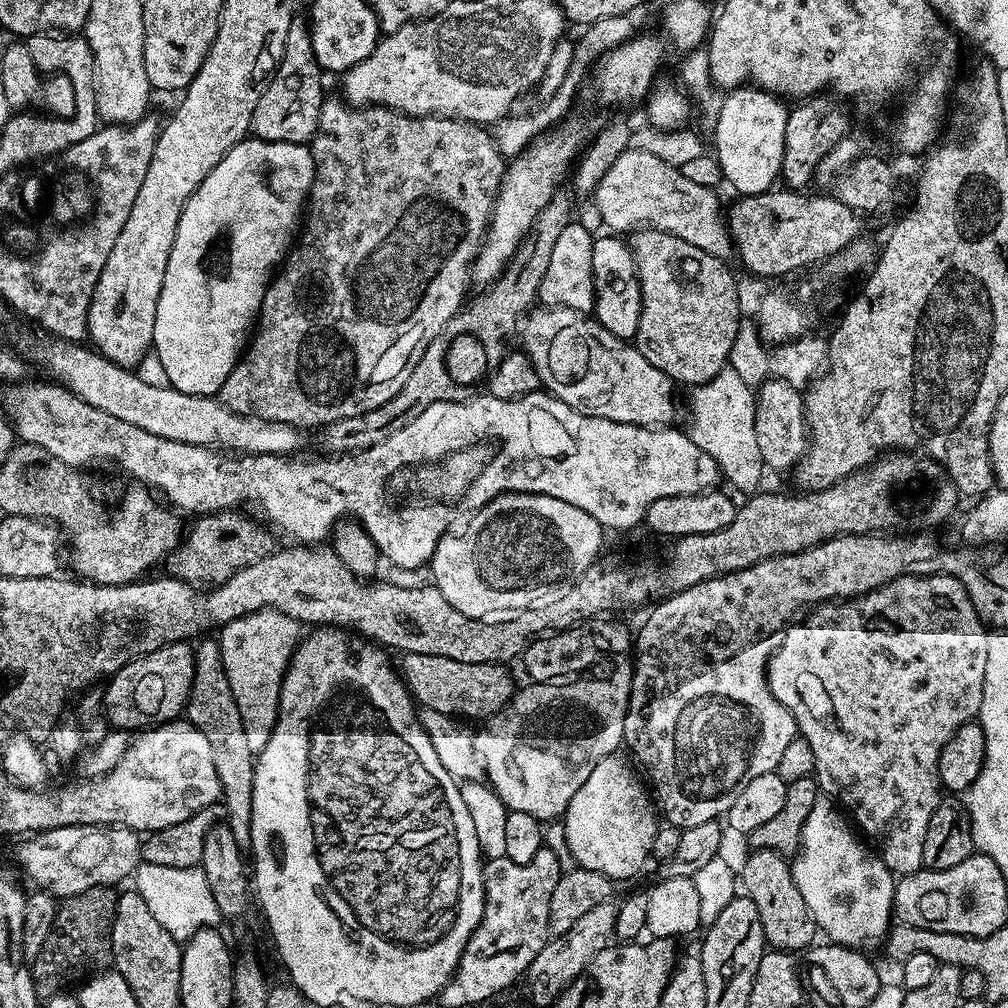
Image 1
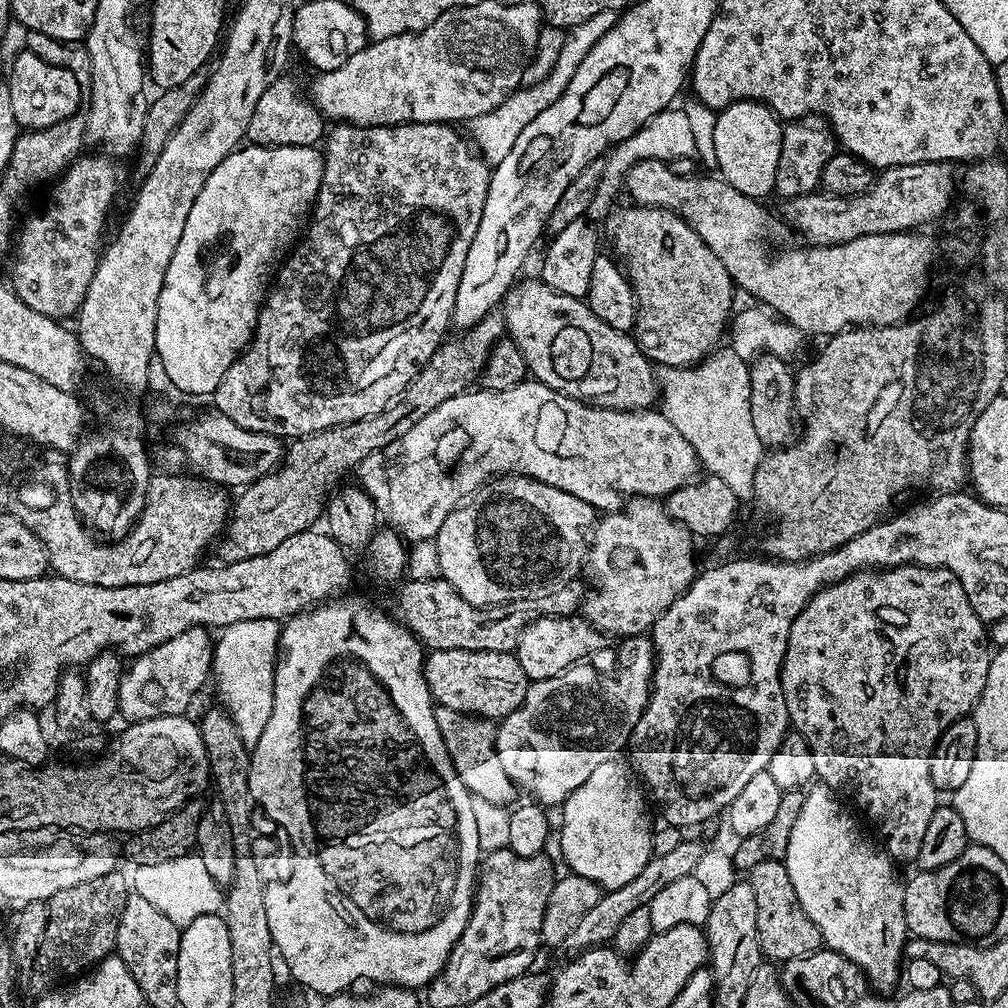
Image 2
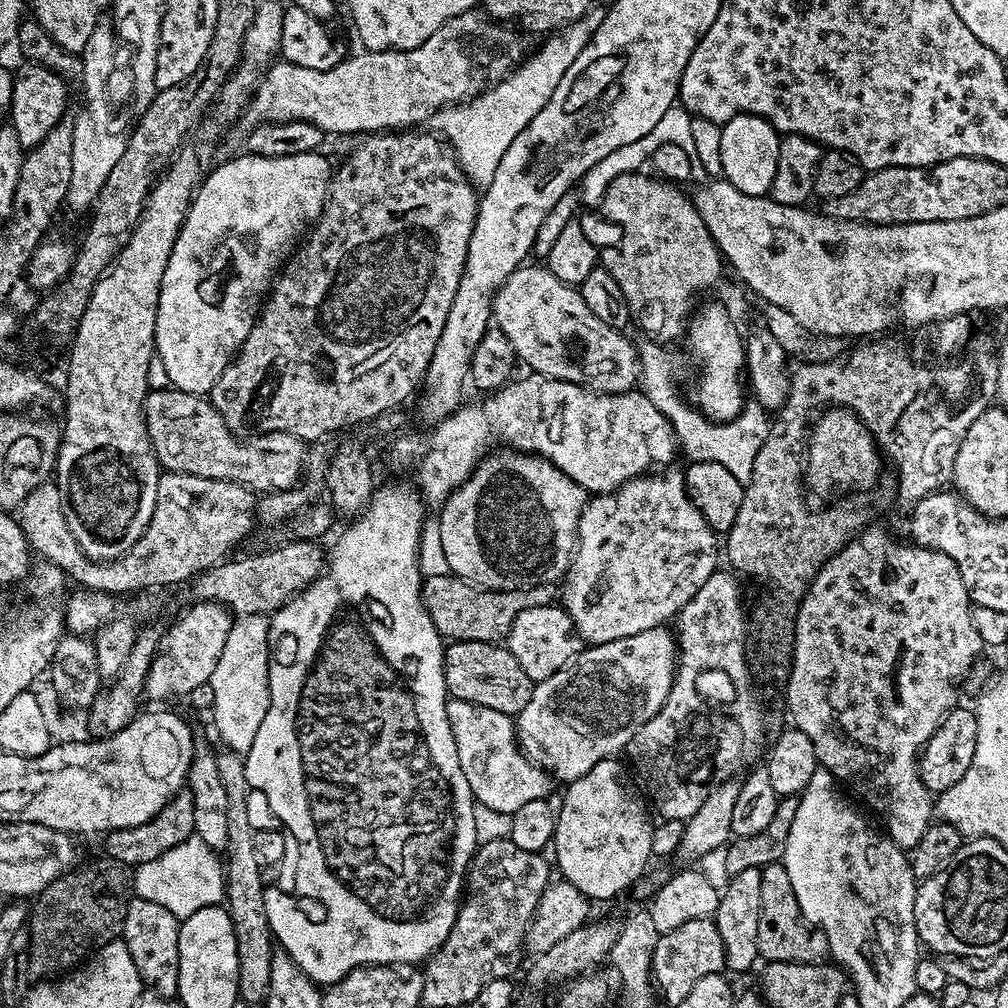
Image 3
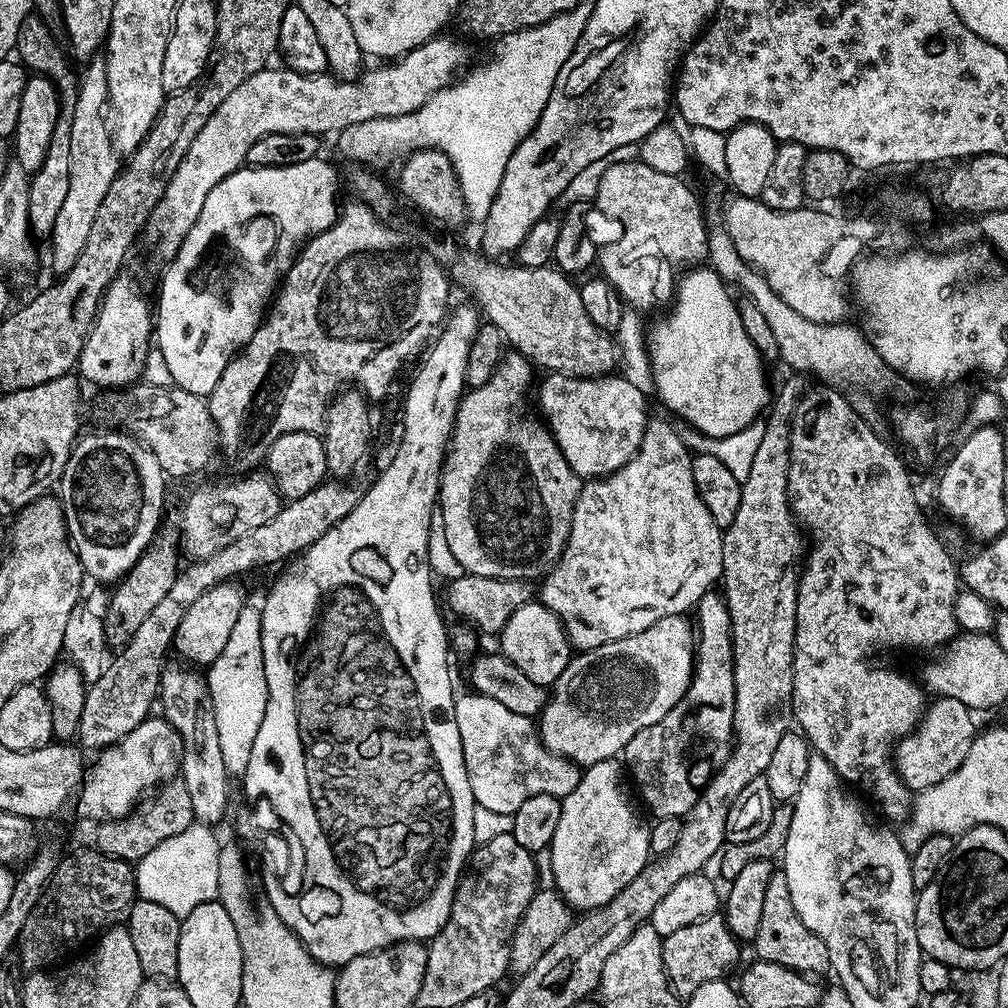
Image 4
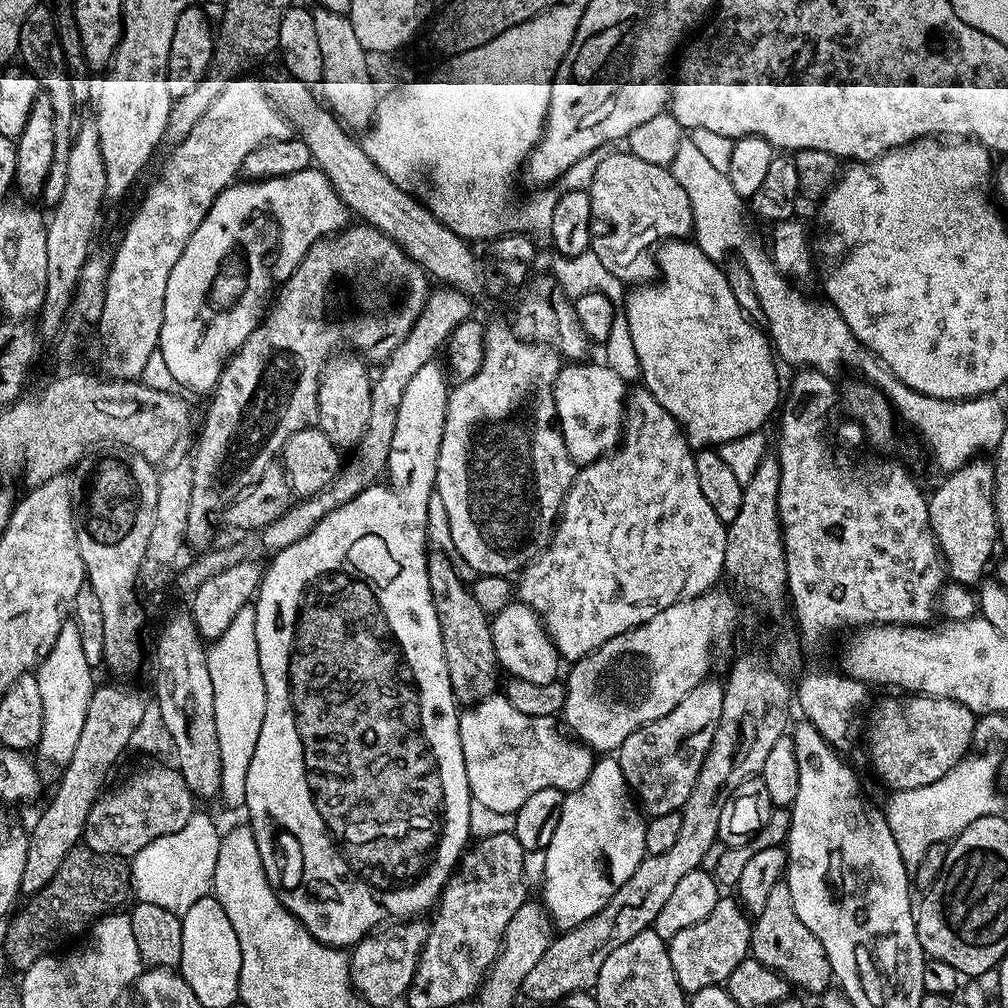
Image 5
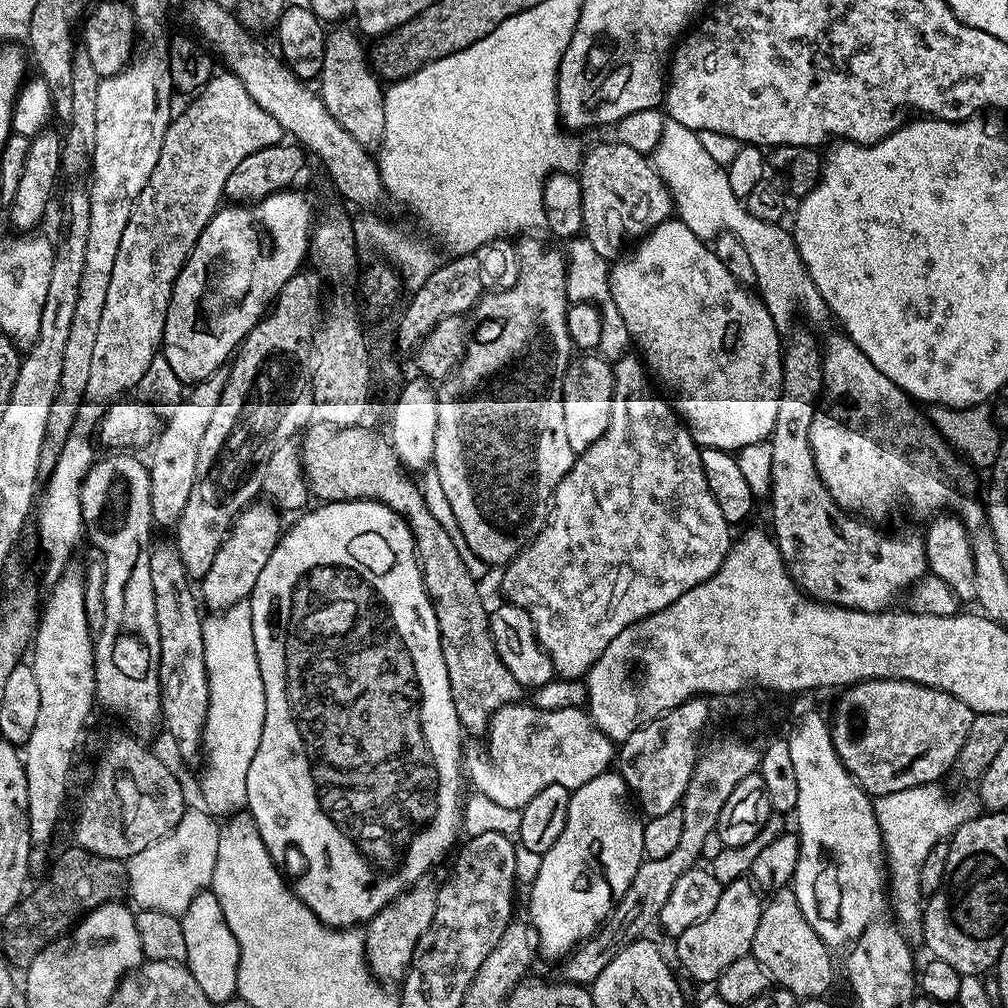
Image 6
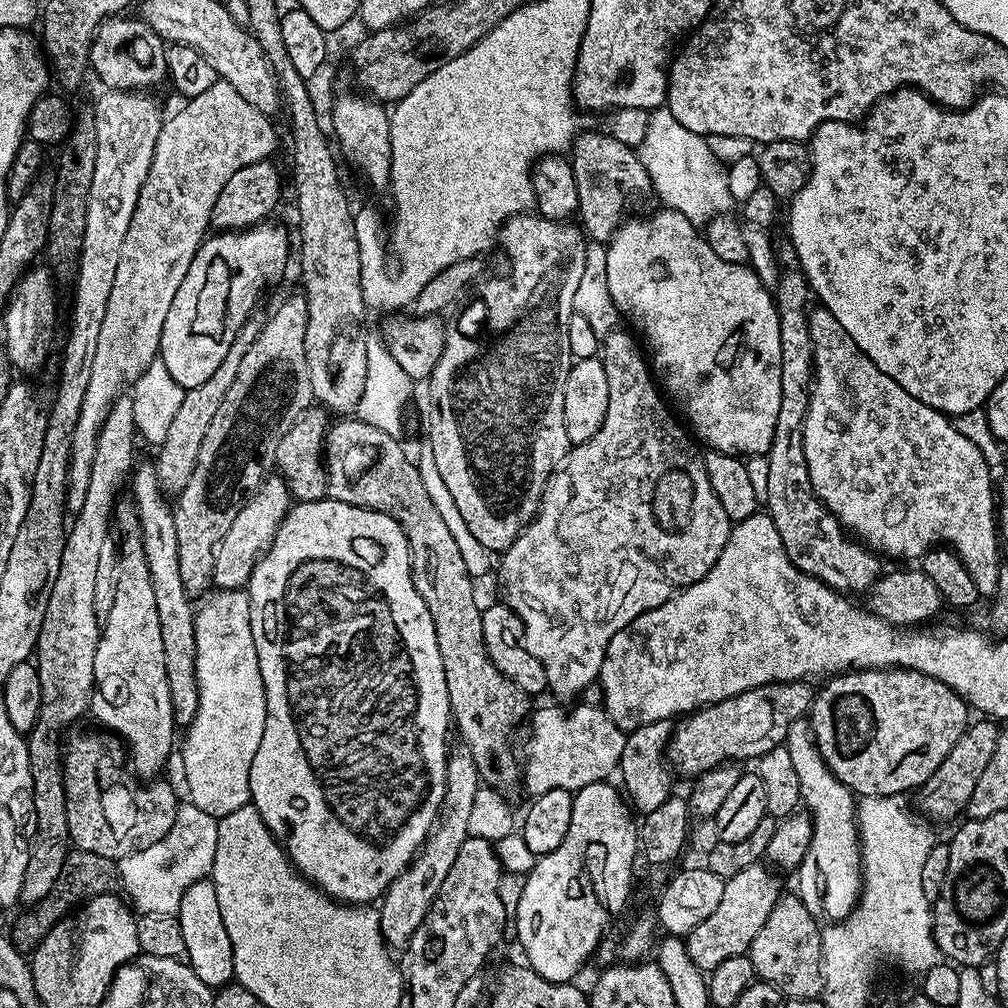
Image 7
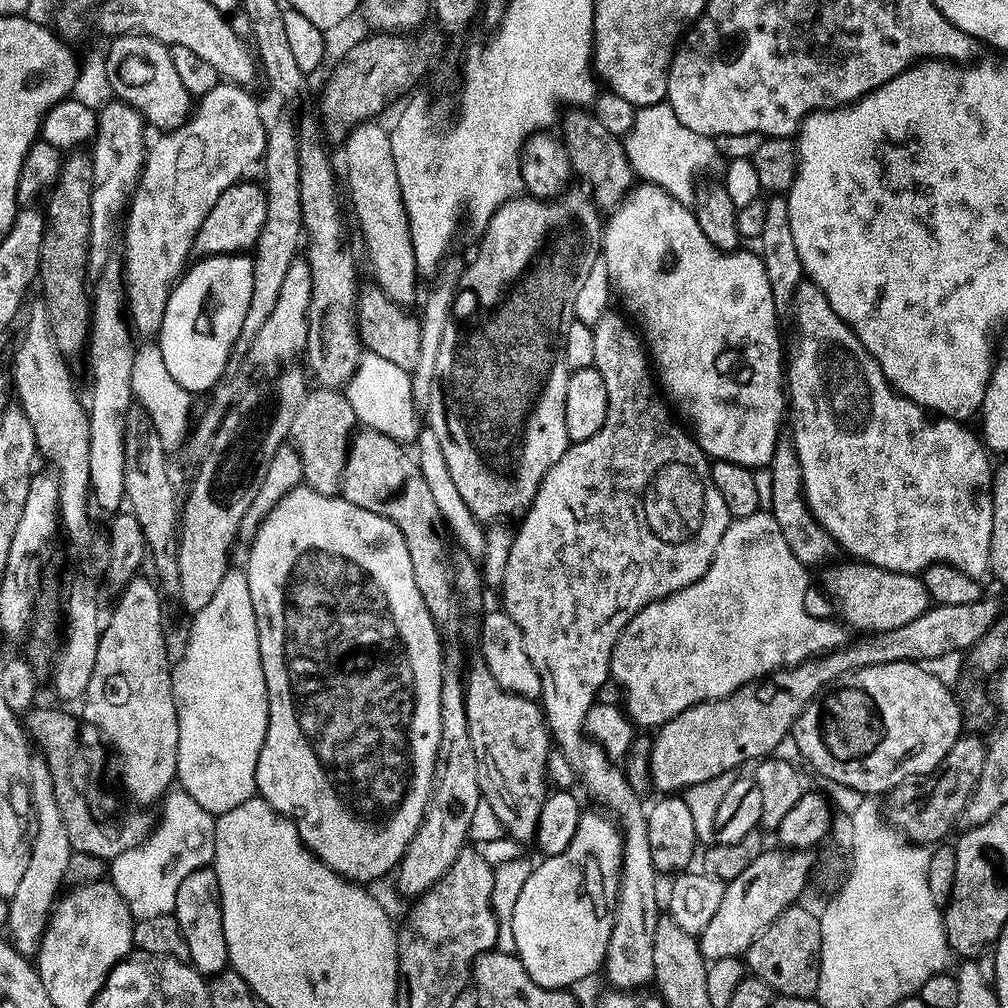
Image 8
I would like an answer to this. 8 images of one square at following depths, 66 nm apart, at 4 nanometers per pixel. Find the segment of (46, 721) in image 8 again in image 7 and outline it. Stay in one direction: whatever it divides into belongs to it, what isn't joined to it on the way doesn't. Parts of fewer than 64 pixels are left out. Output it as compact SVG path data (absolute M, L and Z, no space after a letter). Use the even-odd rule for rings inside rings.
M80 722L71 725L62 740L60 770L64 775L68 838L72 848L90 850L90 854L102 854L102 858L119 862L131 852L142 851L158 842L174 826L178 809L176 792L164 778L147 782L137 779L126 767L126 745L121 737L107 730L88 732L84 736L82 725Z

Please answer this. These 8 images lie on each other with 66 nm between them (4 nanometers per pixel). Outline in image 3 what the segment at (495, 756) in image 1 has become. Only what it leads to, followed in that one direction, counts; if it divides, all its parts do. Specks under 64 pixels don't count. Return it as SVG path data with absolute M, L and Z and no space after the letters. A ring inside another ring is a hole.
M664 626L651 628L650 630L642 630L642 634L630 634L630 638L618 638L614 642L593 644L585 647L566 666L562 666L562 670L558 670L558 674L550 674L550 678L539 681L539 683L531 689L529 701L526 702L525 708L521 710L520 715L515 717L514 720L515 739L522 745L523 755L527 757L531 763L543 768L545 772L555 777L557 781L564 780L563 782L571 782L582 778L582 774L586 774L598 762L619 757L621 753L627 749L632 733L646 722L650 722L650 718L654 718L654 714L658 714L658 710L662 710L662 706L666 702L666 698L672 689L673 675L674 636L673 633Z

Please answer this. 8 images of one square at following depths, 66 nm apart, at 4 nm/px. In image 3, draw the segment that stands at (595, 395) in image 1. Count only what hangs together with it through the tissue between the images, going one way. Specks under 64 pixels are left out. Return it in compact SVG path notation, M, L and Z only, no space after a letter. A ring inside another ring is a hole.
M547 266L514 269L492 298L495 327L510 338L516 359L538 376L574 382L602 393L631 391L637 385L636 344L614 326L606 326L586 306L579 287L554 278Z

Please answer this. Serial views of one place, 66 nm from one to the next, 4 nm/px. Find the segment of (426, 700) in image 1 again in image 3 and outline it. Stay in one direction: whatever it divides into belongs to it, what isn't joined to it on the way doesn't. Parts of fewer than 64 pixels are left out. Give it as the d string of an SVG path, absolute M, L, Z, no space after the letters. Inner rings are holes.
M477 640L453 641L445 647L444 683L453 699L486 706L509 718L520 715L531 692L528 675L507 647Z

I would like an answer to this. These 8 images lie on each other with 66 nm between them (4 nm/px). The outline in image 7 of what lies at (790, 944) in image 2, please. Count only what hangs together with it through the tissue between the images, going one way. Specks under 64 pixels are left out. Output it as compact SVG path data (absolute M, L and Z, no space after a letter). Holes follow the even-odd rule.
M781 895L780 901L770 910L770 918L766 918L766 923L762 925L762 930L758 930L758 938L749 946L747 955L752 959L752 965L757 977L774 985L778 991L786 998L794 1000L814 1000L823 993L824 975L822 974L822 946L820 945L820 933L822 931L817 917L806 910L806 906L800 901L799 895Z

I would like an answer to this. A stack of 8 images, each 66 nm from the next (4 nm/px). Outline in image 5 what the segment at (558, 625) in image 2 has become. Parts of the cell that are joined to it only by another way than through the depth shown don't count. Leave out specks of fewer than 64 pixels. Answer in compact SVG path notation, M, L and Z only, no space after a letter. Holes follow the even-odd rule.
M519 602L507 604L491 617L490 623L496 663L503 671L504 668L508 671L509 677L534 683L554 683L558 680L561 675L560 664L562 665L560 651L544 629L539 614L530 610L530 606Z

